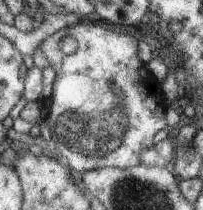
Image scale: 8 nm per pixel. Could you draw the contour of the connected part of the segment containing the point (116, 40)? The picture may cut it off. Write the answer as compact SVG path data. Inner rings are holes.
M81 20L53 32L38 46L45 55L48 66L55 72L45 122L51 132L51 141L55 143L56 157L65 158L62 162L77 174L101 167L127 169L140 165L141 151L153 148L153 137L167 127L167 104L162 86L150 74L146 64L137 58L137 41L133 36L105 30L101 24ZM64 36L71 36L77 41L77 49L73 54L63 54L57 46Z

